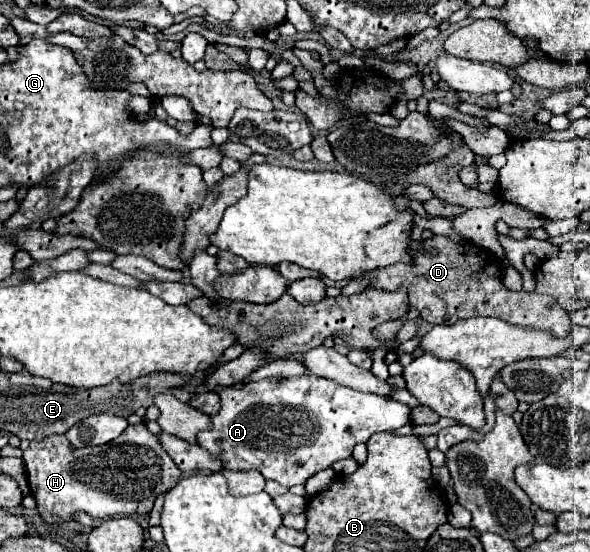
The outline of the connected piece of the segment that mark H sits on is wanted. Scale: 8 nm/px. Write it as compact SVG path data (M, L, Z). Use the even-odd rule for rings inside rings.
M129 425L109 445L83 449L75 449L65 435L31 441L23 451L23 461L37 511L45 523L53 525L73 521L79 511L95 519L149 513L155 497L171 489L181 477L179 467L159 449L157 435L149 433L145 425Z

